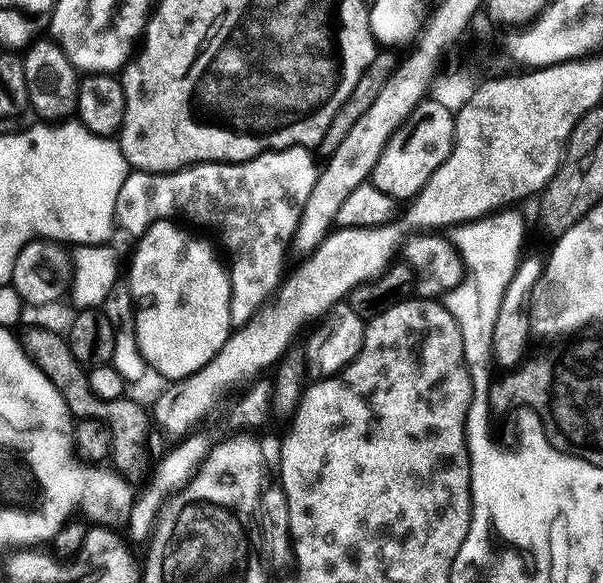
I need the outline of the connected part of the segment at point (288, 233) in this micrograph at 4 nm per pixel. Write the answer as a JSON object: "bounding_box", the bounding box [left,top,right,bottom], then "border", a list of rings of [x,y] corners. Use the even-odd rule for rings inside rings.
{"bounding_box":[114,148,320,326],"border":[[[278,148],[274,152],[261,152],[250,160],[241,160],[238,164],[203,162],[191,164],[189,168],[182,168],[178,172],[134,170],[126,175],[124,186],[120,186],[120,194],[116,194],[114,219],[117,227],[121,231],[123,228],[131,238],[144,235],[146,227],[157,220],[177,217],[177,212],[183,216],[183,221],[191,220],[202,228],[211,228],[230,251],[230,322],[231,325],[241,326],[259,312],[283,277],[282,262],[286,258],[286,251],[291,251],[304,202],[308,202],[308,194],[312,194],[312,186],[316,186],[320,171],[319,165],[314,165],[314,160],[315,153],[309,148]]]}

